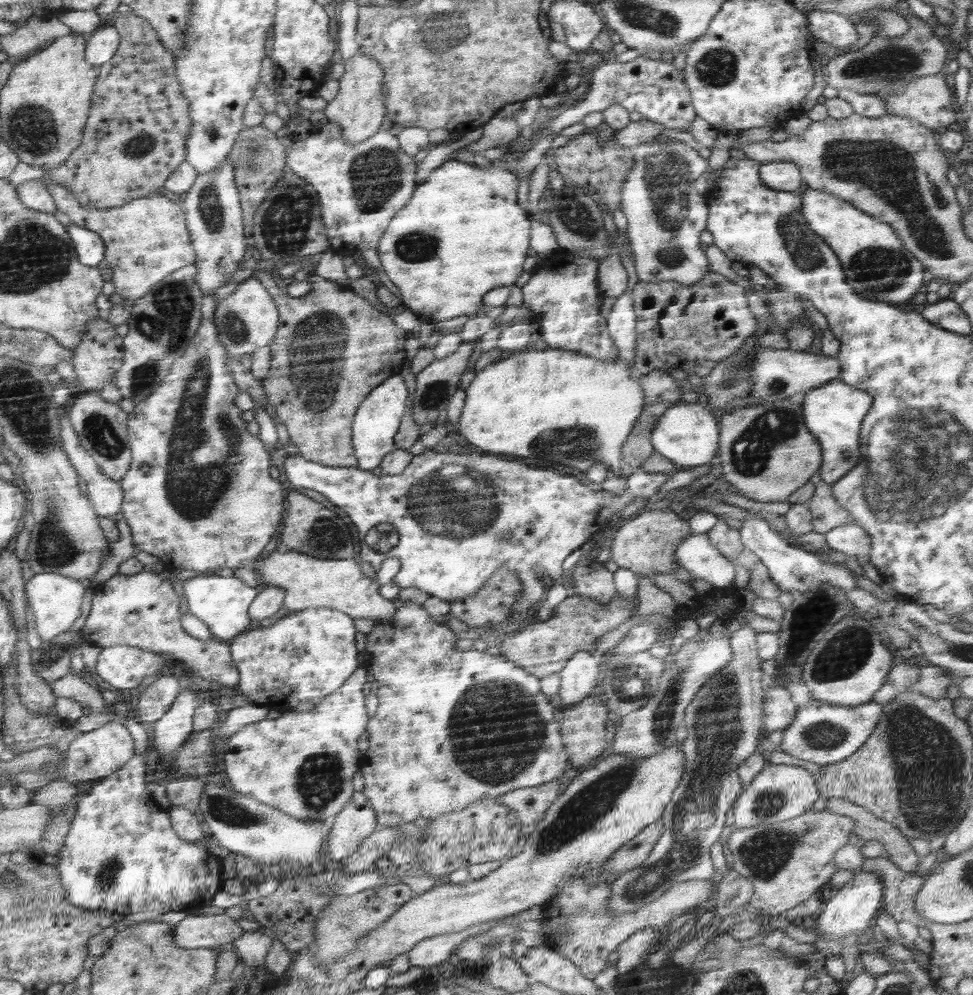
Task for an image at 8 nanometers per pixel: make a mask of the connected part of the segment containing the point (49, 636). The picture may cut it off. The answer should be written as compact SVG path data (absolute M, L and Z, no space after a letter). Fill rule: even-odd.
M53 572L36 574L25 581L25 596L29 600L36 622L36 632L41 640L52 640L60 632L70 628L74 620L80 616L80 604L86 594L86 586L79 579L70 575L54 574Z

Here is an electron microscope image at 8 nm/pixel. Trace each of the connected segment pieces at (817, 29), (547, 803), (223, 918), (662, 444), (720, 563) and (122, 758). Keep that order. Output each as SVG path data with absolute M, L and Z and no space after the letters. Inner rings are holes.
M813 10L808 18L813 37L834 48L844 50L860 38L856 25L841 13Z
M555 779L543 785L513 790L511 793L503 794L500 799L502 803L506 803L511 806L512 810L515 810L520 824L528 826L542 821L548 808L554 804L556 798L560 798L558 796L560 786L564 790L566 782Z
M233 913L189 915L175 926L175 942L184 949L213 949L230 944L245 932Z
M676 403L656 422L650 435L653 450L680 466L702 469L720 451L720 427L717 414L694 403Z
M695 535L680 544L676 557L684 570L692 577L706 580L714 588L733 587L733 564L710 544L708 535Z
M114 720L99 726L90 732L83 732L71 742L65 754L65 767L60 770L59 778L62 781L76 784L85 780L101 779L110 776L115 770L122 768L134 756L134 740L128 734L126 726Z

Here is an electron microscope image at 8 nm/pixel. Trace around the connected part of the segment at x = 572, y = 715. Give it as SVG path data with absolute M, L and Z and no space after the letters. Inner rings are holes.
M600 696L586 697L584 700L562 708L560 730L563 730L564 746L571 754L572 767L589 766L605 752L606 708Z

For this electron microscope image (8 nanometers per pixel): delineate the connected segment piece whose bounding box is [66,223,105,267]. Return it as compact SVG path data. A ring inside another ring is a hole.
M71 223L67 228L81 263L96 266L104 258L104 241L93 230L88 230Z

